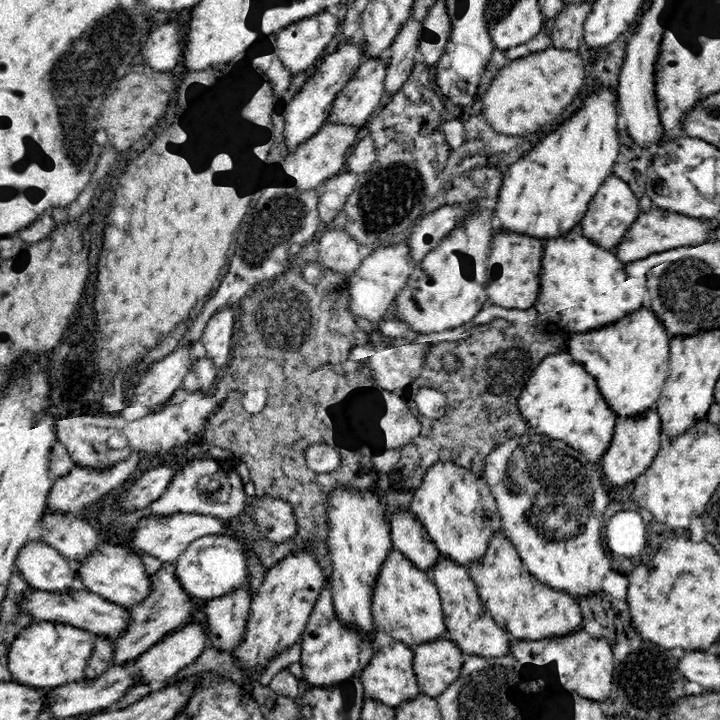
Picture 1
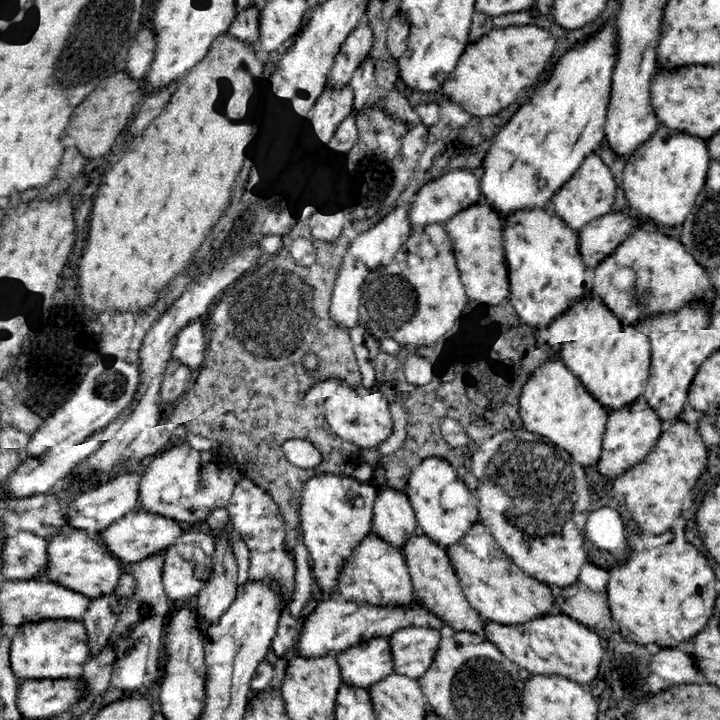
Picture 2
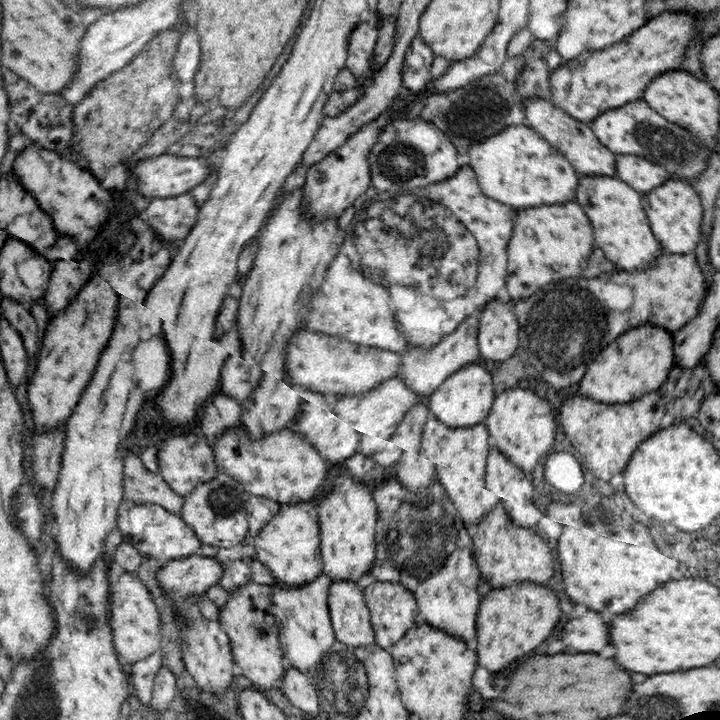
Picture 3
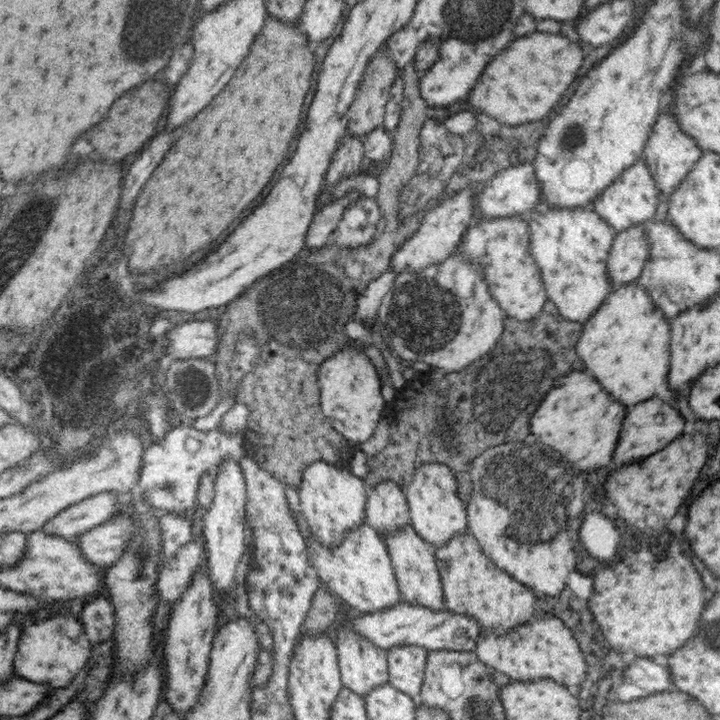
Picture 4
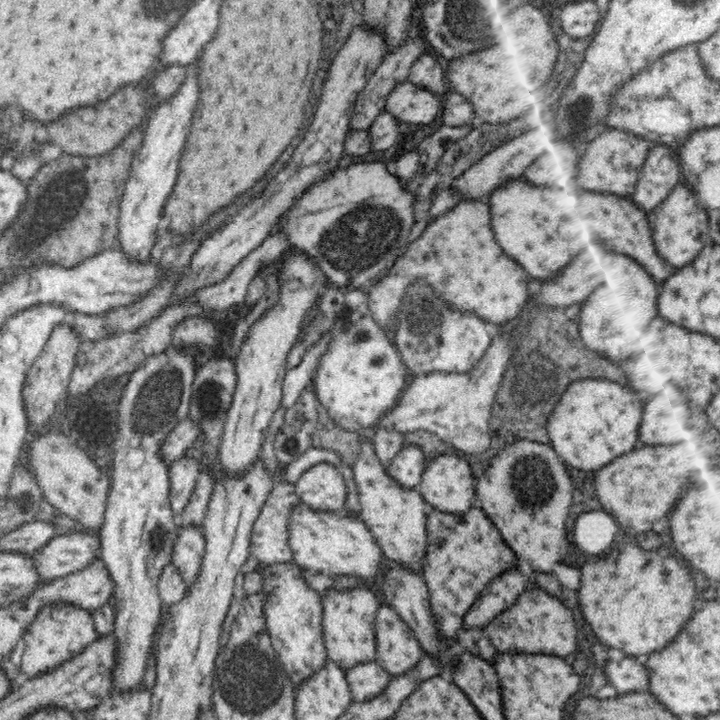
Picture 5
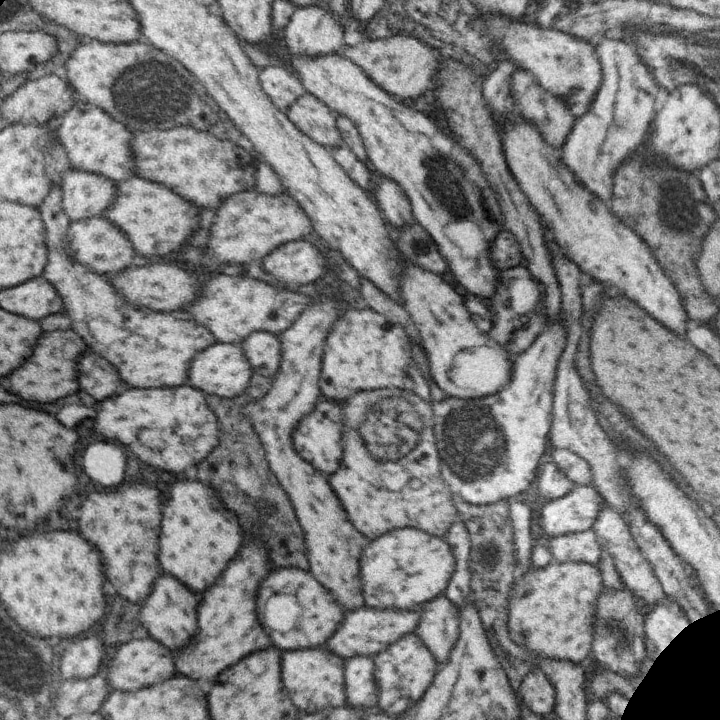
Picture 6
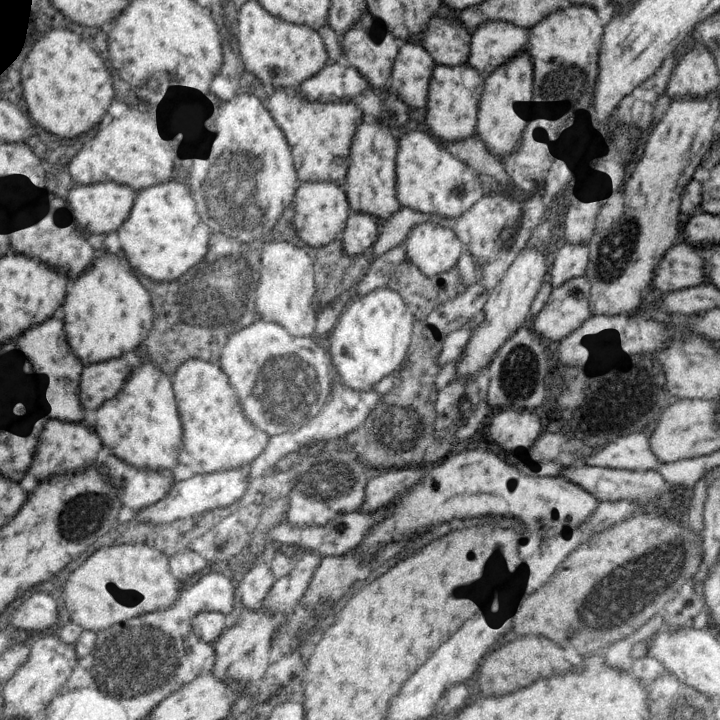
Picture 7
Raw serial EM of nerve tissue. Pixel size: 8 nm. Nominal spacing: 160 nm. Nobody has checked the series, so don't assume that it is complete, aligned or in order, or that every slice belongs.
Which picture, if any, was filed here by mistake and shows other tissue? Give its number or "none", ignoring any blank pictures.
none

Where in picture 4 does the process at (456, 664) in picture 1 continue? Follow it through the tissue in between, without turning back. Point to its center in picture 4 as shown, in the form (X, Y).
(407, 666)

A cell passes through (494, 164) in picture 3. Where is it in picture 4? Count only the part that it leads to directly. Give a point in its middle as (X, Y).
(571, 244)

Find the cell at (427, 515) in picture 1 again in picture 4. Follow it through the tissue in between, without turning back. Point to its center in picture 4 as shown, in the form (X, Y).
(437, 513)

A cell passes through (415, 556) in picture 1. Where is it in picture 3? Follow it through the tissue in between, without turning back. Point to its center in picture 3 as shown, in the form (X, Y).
(425, 369)

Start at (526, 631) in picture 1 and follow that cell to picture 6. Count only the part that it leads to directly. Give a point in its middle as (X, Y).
(150, 347)

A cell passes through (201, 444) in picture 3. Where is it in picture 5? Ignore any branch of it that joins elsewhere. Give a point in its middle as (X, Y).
(188, 552)

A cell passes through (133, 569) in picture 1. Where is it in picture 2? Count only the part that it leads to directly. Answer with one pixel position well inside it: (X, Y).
(77, 561)

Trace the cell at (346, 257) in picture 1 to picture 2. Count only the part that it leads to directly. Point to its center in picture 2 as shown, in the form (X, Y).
(326, 225)

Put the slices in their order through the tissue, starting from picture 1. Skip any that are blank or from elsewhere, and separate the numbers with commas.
1, 2, 4, 7, 5, 6, 3

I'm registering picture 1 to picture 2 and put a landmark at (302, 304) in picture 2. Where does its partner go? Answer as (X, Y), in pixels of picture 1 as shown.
(313, 307)

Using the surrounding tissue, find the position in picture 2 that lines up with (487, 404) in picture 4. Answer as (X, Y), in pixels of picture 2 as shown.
(486, 387)

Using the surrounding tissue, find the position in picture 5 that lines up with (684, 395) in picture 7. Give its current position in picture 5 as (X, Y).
(43, 434)

